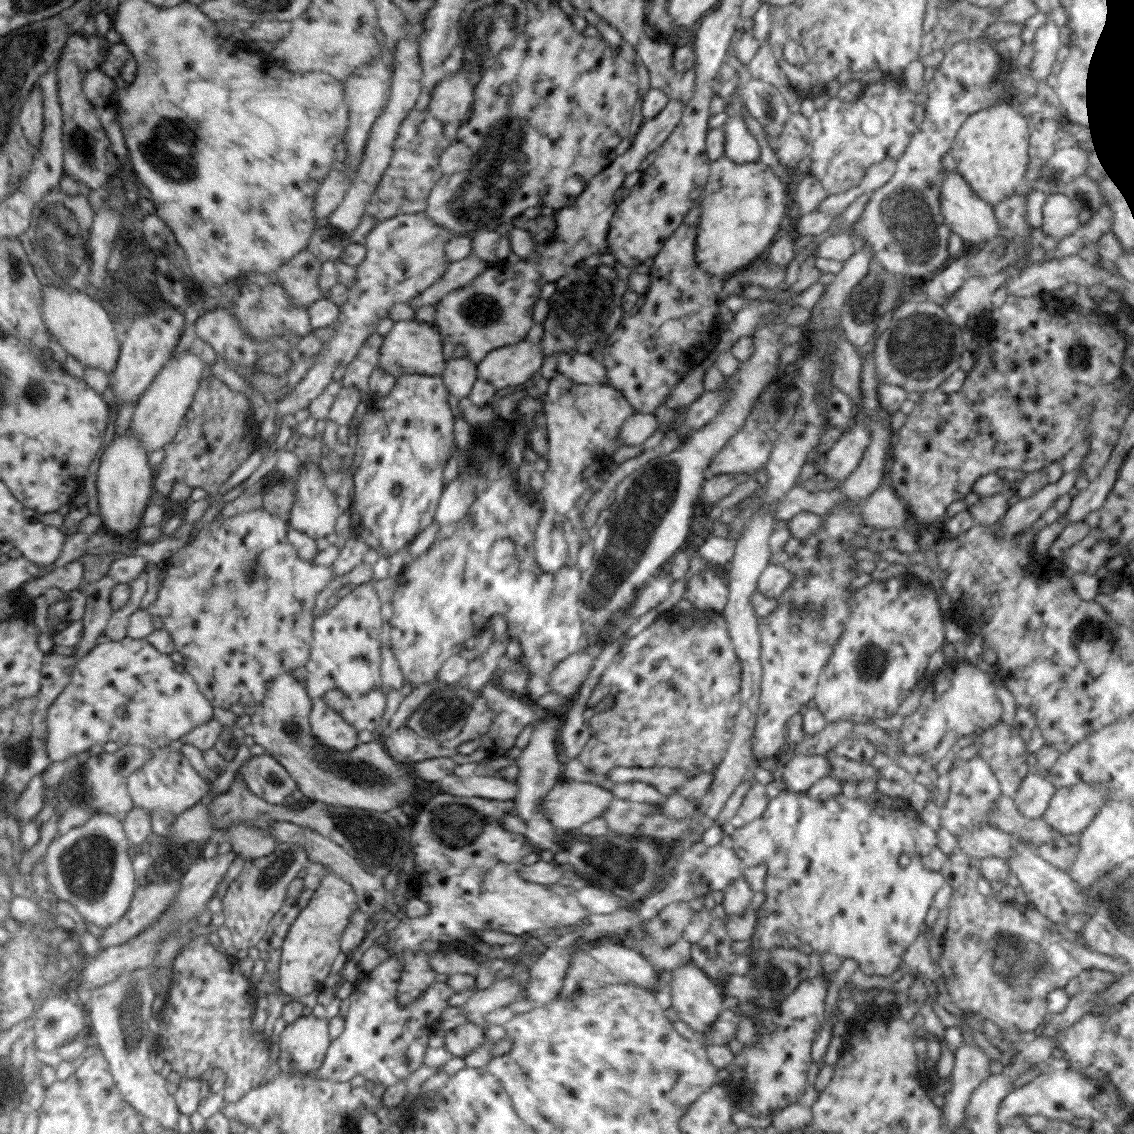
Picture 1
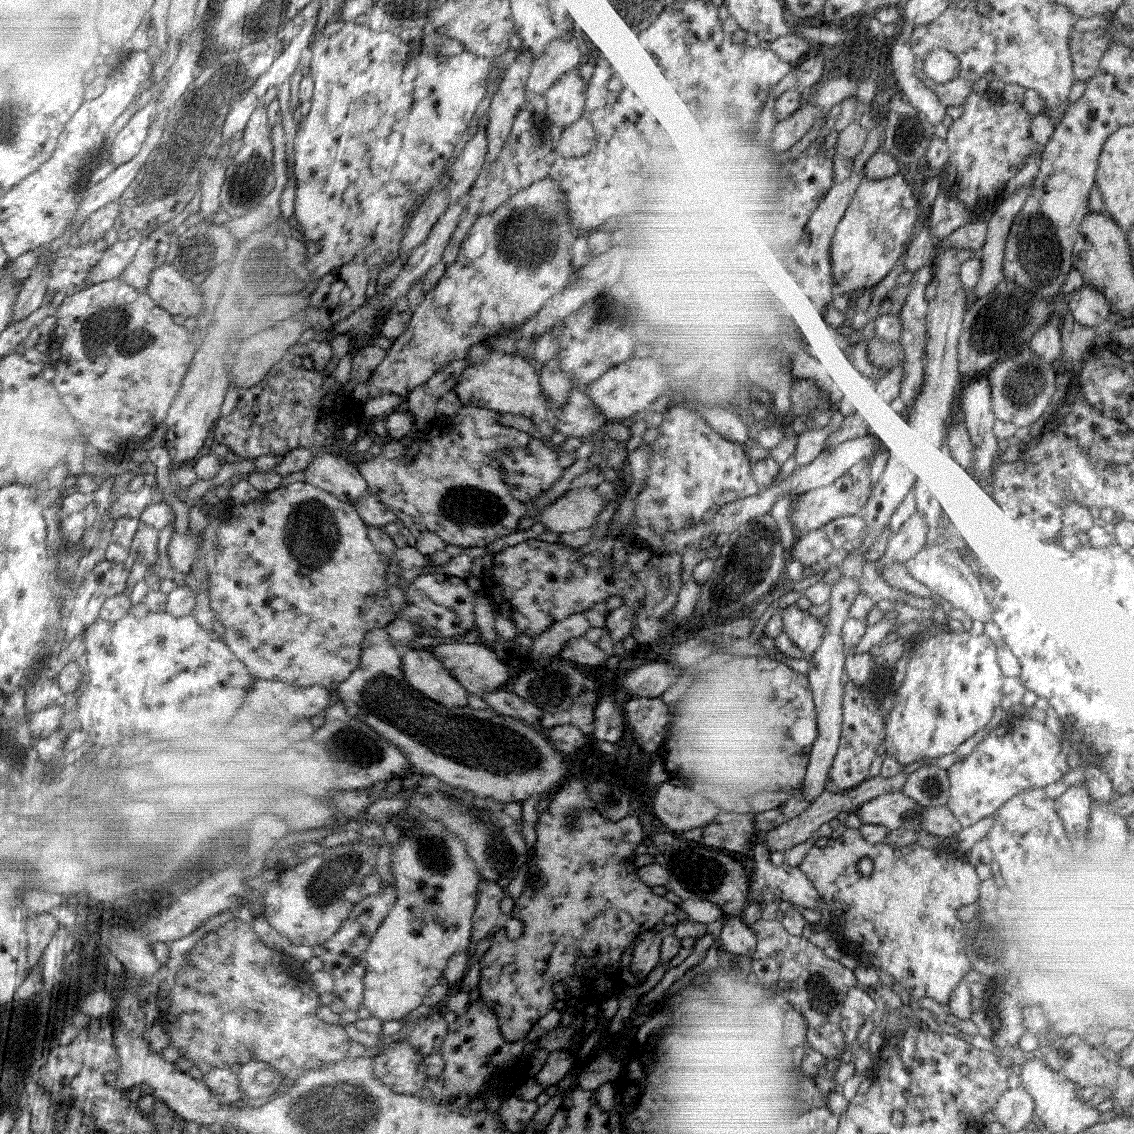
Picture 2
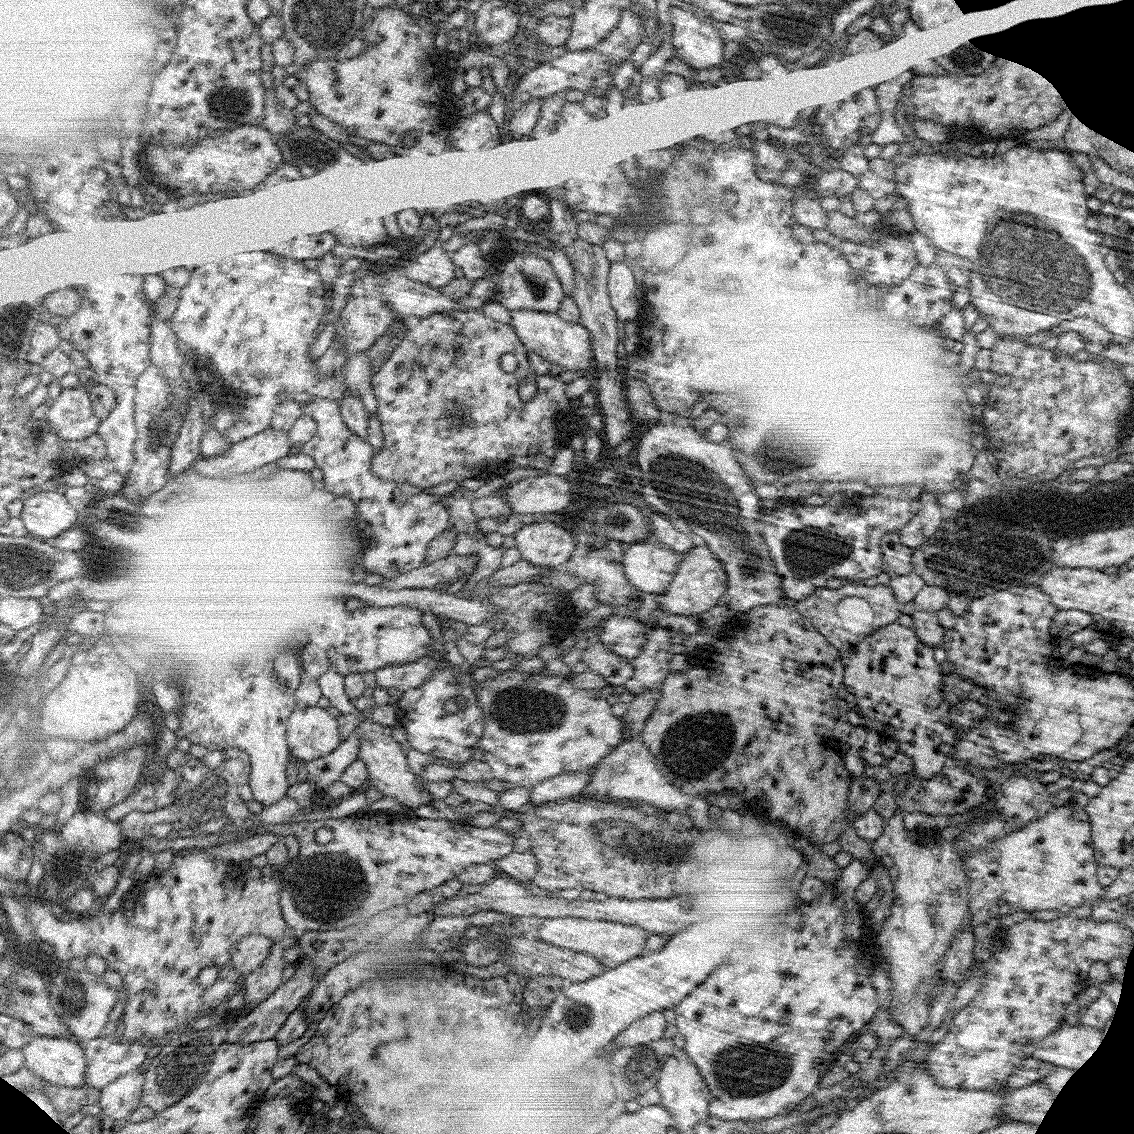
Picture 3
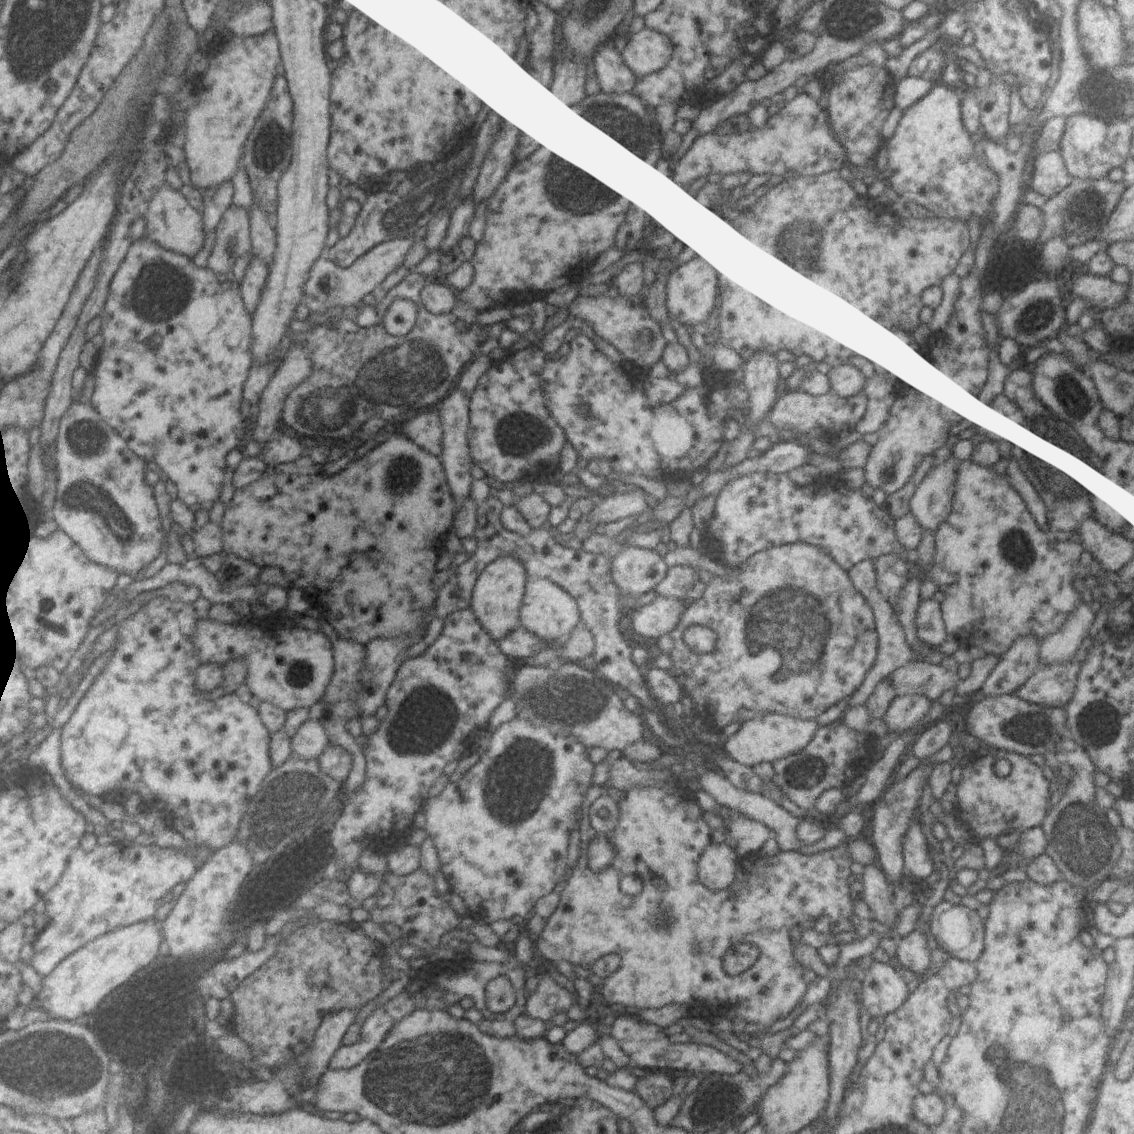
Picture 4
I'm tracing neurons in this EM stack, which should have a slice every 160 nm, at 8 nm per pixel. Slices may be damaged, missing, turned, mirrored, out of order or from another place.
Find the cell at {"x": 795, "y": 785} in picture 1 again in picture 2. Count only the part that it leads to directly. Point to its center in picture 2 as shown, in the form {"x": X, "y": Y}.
{"x": 896, "y": 810}

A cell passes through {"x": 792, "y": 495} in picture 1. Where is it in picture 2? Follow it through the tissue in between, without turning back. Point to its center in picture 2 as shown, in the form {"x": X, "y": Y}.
{"x": 944, "y": 571}

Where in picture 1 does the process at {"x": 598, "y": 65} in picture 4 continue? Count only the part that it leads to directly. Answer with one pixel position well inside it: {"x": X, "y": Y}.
{"x": 452, "y": 100}

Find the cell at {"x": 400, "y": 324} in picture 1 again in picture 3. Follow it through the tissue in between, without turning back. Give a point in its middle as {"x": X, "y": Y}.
{"x": 388, "y": 774}

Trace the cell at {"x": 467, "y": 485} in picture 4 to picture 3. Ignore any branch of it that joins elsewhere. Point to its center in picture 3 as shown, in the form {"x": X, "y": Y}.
{"x": 556, "y": 788}

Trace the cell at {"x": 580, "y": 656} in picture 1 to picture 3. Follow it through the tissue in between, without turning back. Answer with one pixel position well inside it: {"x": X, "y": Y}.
{"x": 544, "y": 492}

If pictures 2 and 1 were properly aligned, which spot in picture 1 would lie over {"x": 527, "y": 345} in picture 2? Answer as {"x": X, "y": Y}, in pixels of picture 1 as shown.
{"x": 446, "y": 319}

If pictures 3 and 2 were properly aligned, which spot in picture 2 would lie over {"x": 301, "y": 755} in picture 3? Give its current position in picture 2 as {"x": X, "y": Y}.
{"x": 644, "y": 349}

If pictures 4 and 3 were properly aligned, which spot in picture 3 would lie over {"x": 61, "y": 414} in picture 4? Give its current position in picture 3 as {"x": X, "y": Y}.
{"x": 909, "y": 1017}

